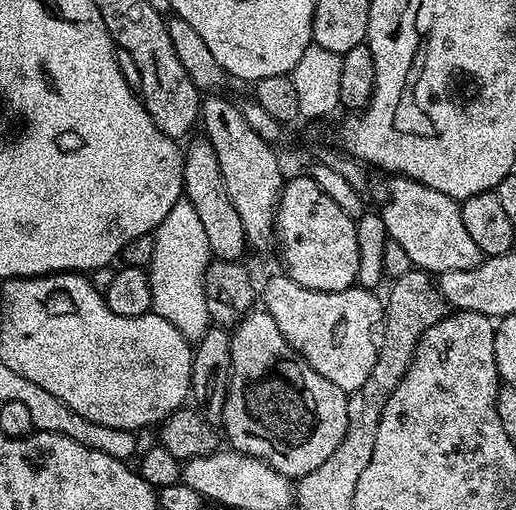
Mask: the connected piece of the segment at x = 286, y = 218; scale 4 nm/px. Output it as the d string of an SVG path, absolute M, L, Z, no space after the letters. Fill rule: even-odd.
M308 174L285 181L274 215L276 249L282 255L281 271L308 290L339 292L355 287L360 270L360 246L356 246L356 221L348 218Z

